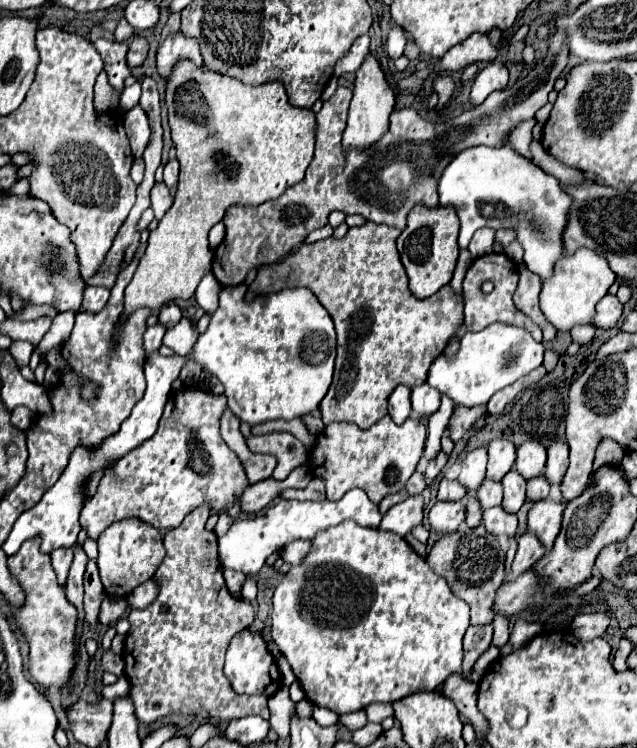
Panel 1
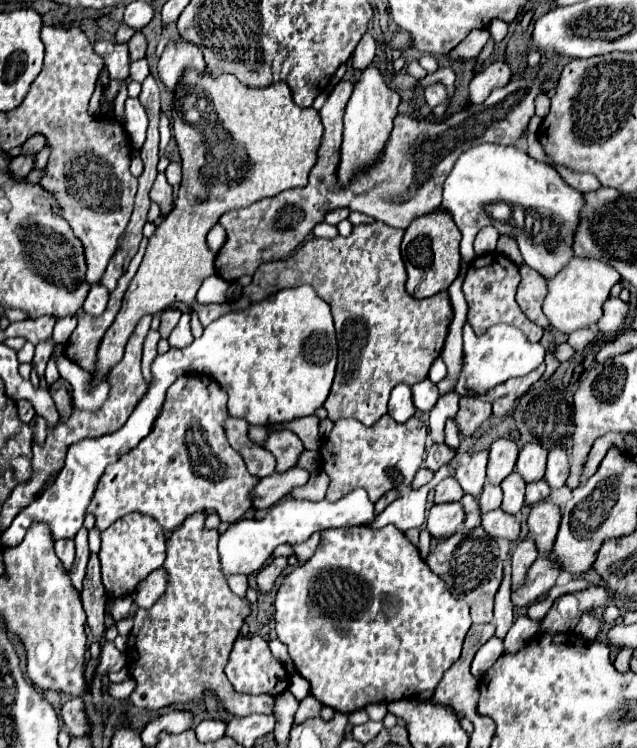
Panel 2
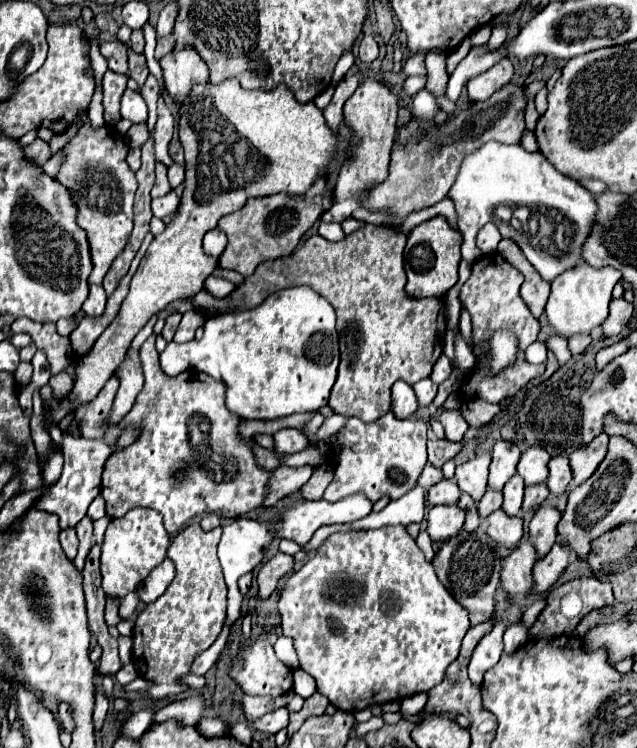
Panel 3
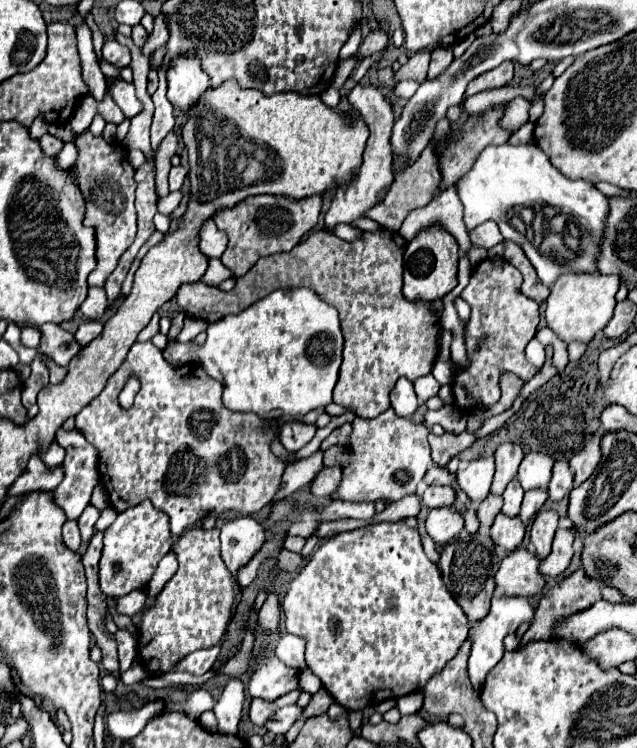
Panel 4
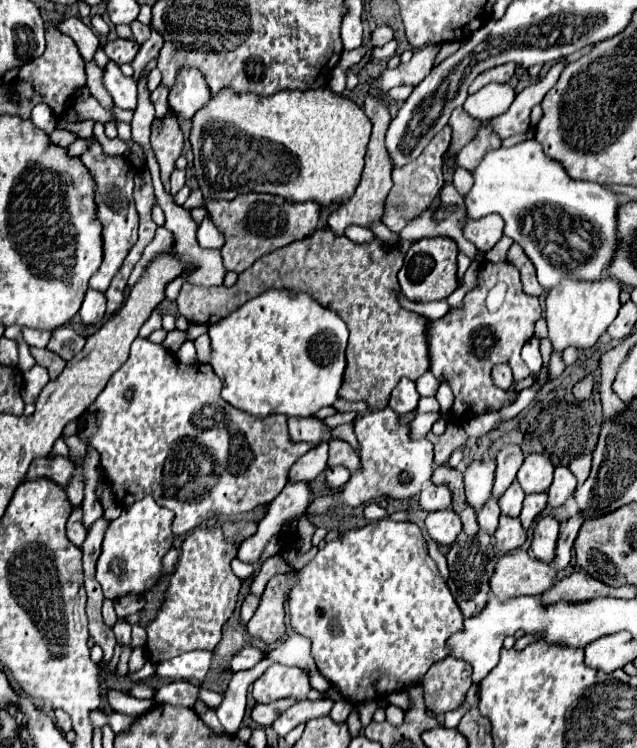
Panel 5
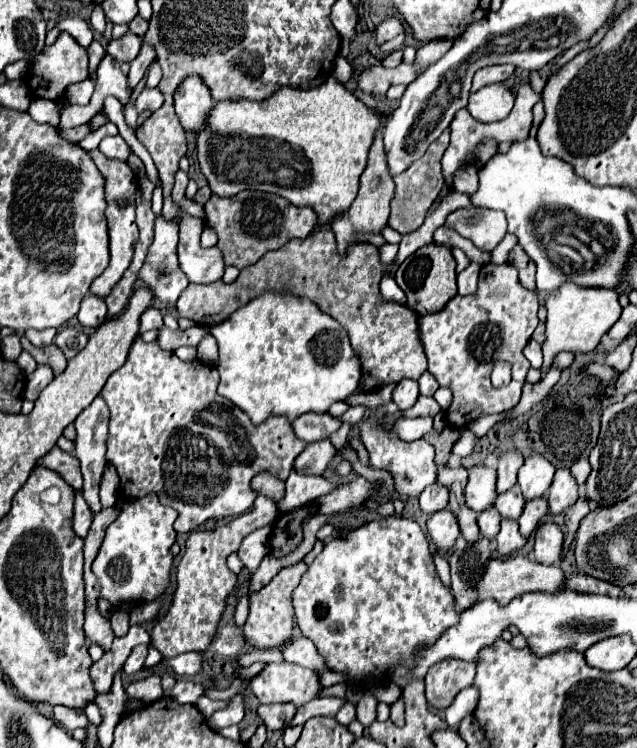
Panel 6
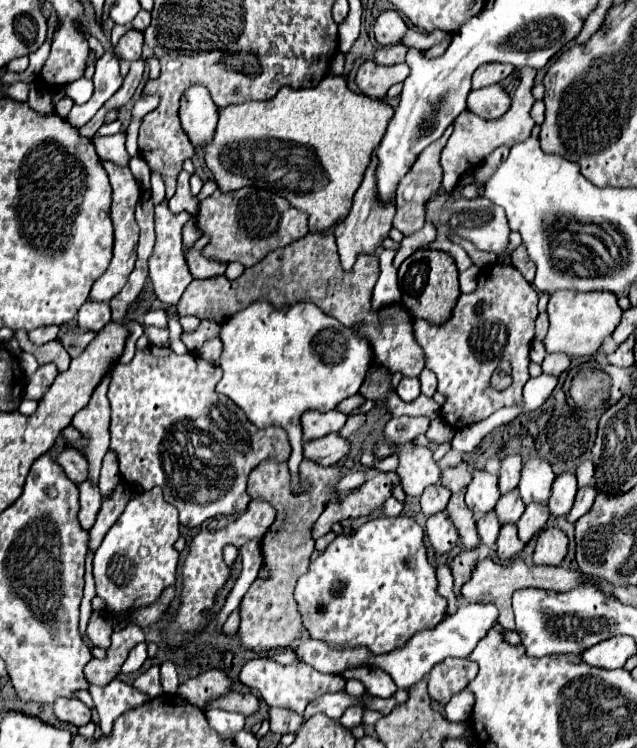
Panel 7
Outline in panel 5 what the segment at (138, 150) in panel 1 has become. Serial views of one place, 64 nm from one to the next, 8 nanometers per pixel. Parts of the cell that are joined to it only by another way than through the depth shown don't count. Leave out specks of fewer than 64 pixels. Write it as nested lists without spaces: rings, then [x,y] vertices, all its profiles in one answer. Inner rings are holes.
[[[110,60],[106,64],[102,84],[110,92],[118,108],[130,108],[130,110],[136,108],[136,82],[132,78],[126,78],[116,62]]]

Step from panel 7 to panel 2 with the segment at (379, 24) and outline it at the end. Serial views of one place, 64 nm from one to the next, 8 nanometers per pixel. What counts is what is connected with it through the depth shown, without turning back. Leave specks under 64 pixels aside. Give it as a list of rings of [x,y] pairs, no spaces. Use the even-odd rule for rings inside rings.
[[[364,34],[360,44],[354,50],[354,58],[352,58],[352,66],[358,70],[364,70],[368,64],[372,64],[376,56],[376,40],[370,34]]]

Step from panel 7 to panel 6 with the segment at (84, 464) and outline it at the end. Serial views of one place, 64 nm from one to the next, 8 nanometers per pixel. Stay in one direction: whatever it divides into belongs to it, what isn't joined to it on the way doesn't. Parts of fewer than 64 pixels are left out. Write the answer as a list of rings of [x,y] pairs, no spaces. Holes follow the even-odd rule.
[[[52,448],[38,464],[44,464],[44,466],[52,468],[54,472],[58,472],[74,490],[80,490],[82,488],[80,460],[74,454],[62,452],[60,448]]]

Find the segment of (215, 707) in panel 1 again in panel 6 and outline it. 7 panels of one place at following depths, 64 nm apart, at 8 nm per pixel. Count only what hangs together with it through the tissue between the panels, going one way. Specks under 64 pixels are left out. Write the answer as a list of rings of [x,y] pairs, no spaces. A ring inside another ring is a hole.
[[[258,496],[254,500],[252,510],[238,516],[230,524],[214,530],[196,530],[188,536],[186,550],[176,572],[178,588],[174,594],[174,602],[168,614],[160,622],[156,622],[152,630],[152,644],[162,652],[164,658],[174,658],[176,654],[208,646],[208,642],[216,632],[216,624],[224,612],[226,596],[236,586],[236,574],[228,570],[226,556],[230,552],[236,552],[242,540],[250,532],[272,524],[274,518],[276,518],[276,504],[272,504],[272,500],[264,496]],[[294,704],[260,706],[258,714],[264,720],[268,730],[284,730],[292,722],[292,718],[296,716],[296,706]]]

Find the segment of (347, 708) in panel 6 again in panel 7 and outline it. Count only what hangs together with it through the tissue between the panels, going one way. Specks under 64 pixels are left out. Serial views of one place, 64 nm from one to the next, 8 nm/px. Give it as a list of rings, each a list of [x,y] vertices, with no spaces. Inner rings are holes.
[[[352,706],[352,708],[348,708],[348,712],[344,712],[344,716],[340,718],[340,724],[352,730],[352,728],[362,724],[362,718],[364,718],[364,708],[362,706]]]

